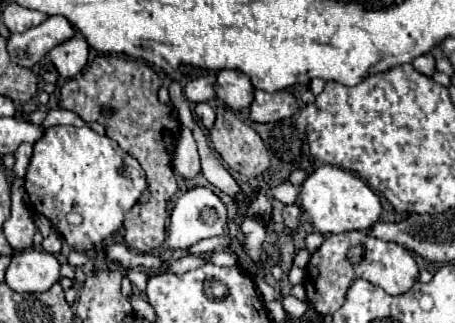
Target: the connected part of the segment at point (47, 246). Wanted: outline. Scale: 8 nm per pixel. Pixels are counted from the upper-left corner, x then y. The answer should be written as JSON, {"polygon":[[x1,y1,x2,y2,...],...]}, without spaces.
{"polygon":[[53,231,47,239,43,239,43,249,45,249,47,253,51,253,51,255,59,253,61,247,63,247,63,239,61,239,61,235,59,235,57,231]]}

